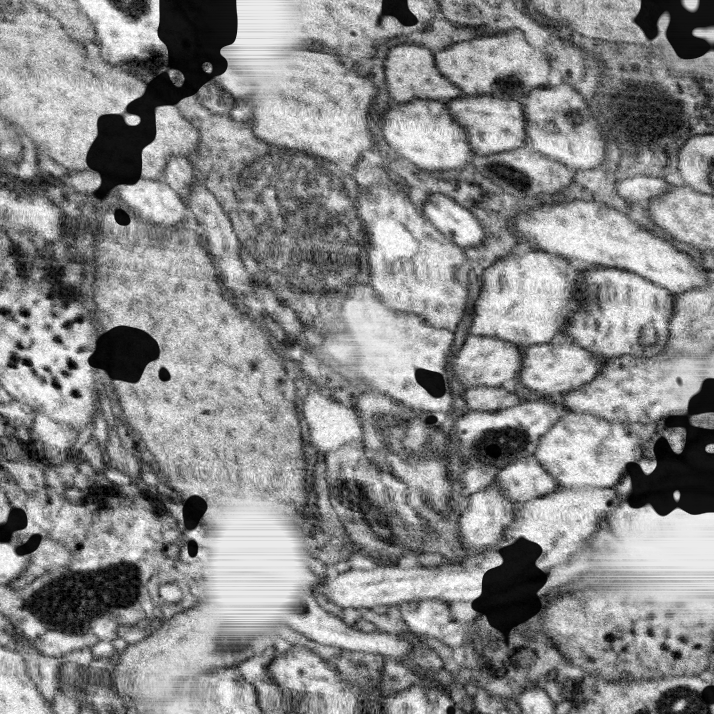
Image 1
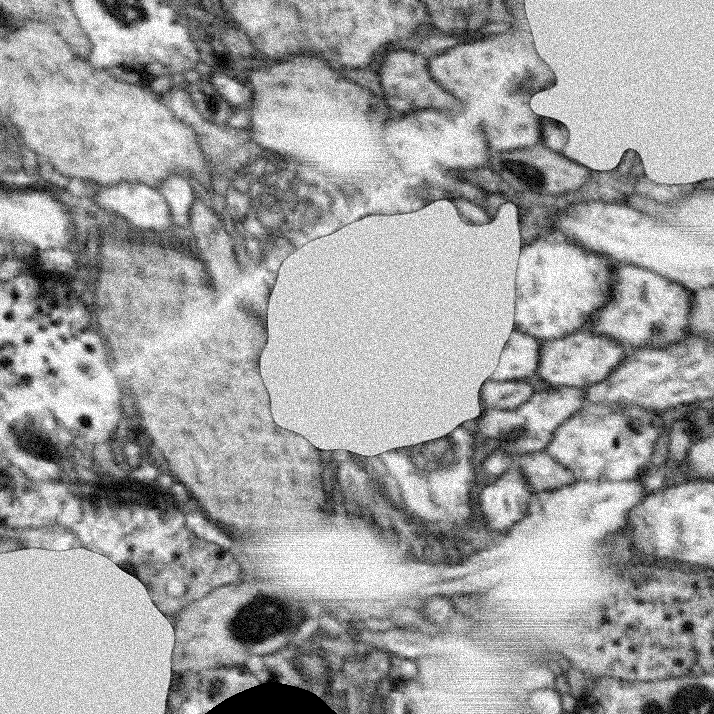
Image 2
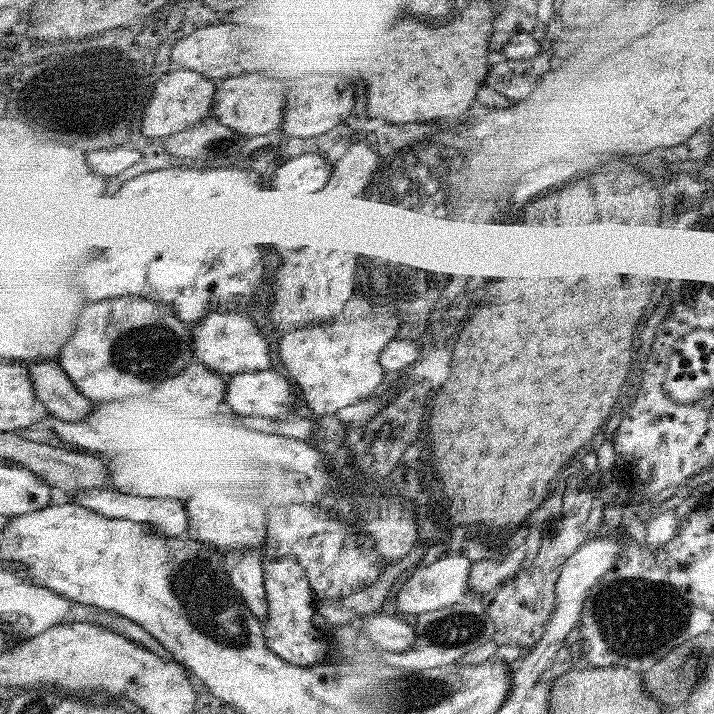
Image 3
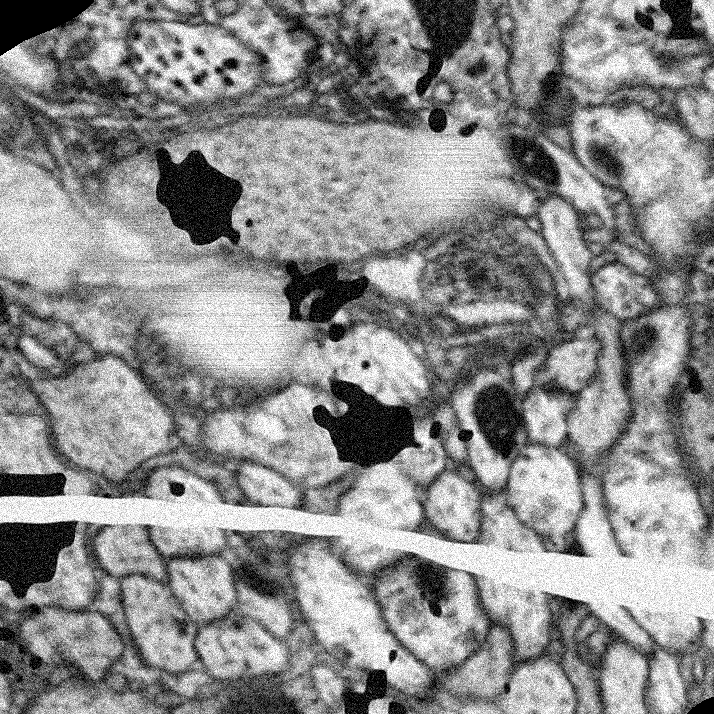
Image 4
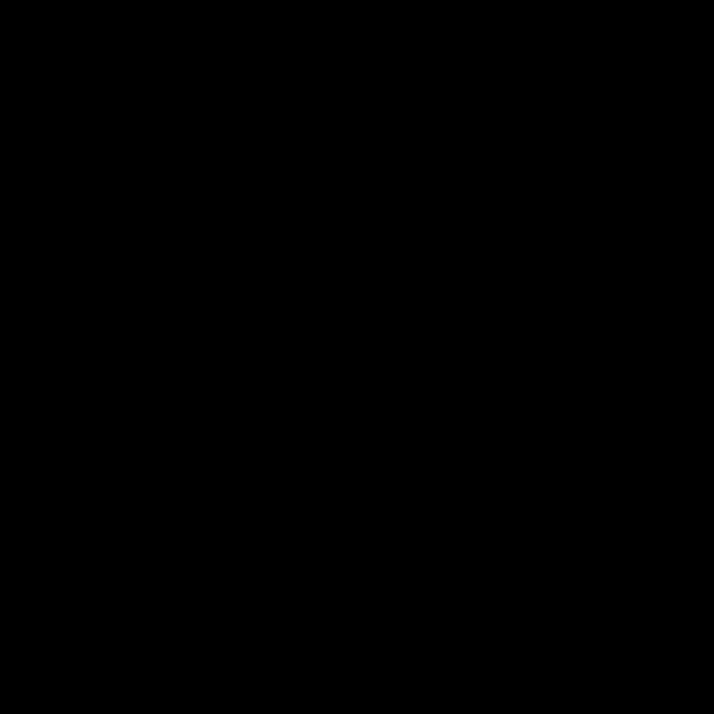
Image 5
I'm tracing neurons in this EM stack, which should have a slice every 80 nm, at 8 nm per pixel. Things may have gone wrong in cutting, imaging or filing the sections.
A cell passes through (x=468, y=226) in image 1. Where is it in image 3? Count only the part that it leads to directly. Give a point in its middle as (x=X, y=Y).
(x=302, y=176)

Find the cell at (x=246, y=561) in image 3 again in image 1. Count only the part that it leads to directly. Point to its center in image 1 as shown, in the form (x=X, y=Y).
(x=489, y=514)

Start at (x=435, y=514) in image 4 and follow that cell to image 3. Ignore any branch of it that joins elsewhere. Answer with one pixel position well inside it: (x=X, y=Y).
(x=196, y=392)

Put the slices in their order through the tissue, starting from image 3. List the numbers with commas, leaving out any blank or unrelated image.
3, 4, 1, 2

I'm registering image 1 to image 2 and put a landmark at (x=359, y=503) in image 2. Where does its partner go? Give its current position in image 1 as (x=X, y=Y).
(x=352, y=508)

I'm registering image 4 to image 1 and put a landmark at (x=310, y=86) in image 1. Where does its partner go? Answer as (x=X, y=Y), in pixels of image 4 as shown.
(x=95, y=430)

